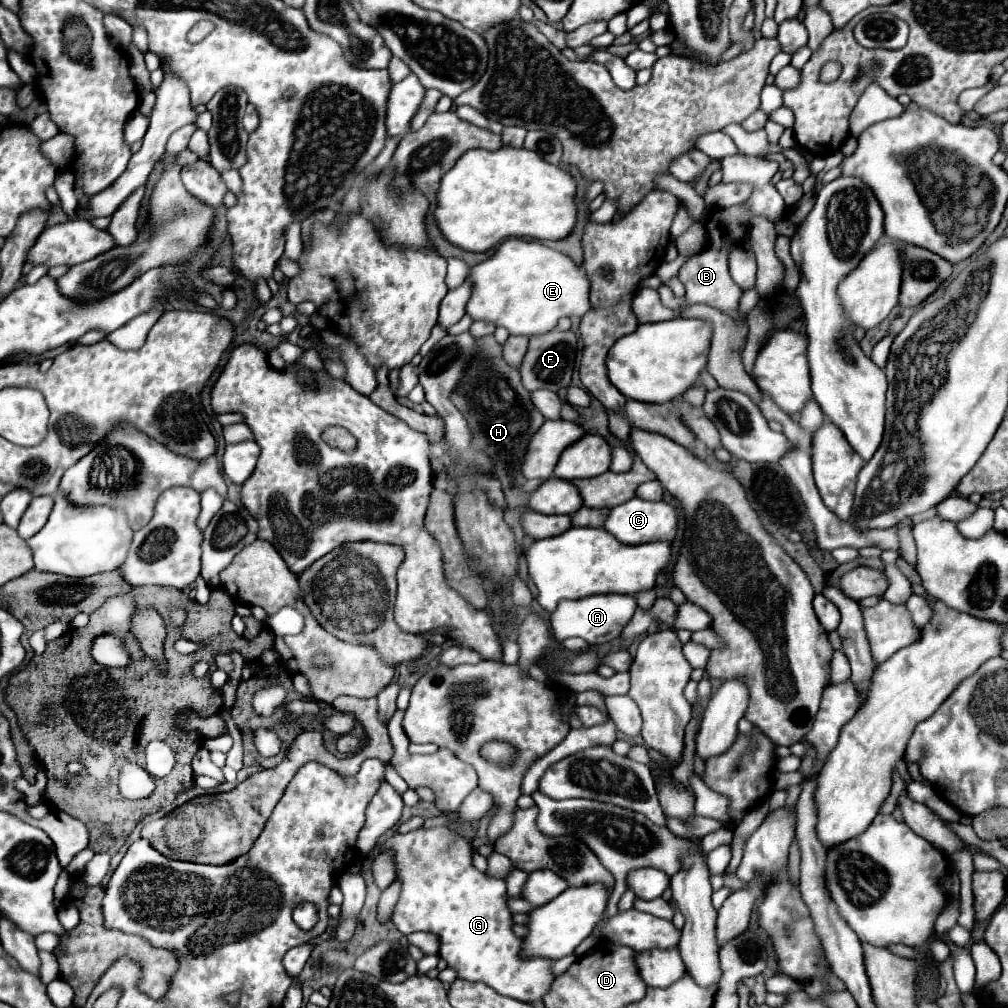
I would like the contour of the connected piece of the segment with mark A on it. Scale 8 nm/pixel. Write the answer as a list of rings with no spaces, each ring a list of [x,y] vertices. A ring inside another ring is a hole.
[[[595,594],[581,600],[563,600],[551,614],[551,628],[559,642],[577,636],[589,644],[605,644],[619,638],[619,634],[635,614],[635,610],[637,610],[635,598],[623,594]]]

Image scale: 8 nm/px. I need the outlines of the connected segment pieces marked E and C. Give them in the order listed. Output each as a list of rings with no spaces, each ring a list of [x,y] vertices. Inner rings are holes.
[[[509,238],[505,240],[495,256],[489,260],[477,264],[471,268],[469,278],[473,282],[473,294],[467,304],[467,314],[473,320],[487,320],[495,326],[503,326],[509,330],[509,334],[521,334],[521,336],[541,336],[557,326],[561,318],[573,318],[583,316],[591,304],[589,304],[589,280],[581,266],[577,266],[569,256],[537,242],[537,240],[521,240],[521,238]]]
[[[635,496],[611,510],[605,522],[605,530],[609,530],[623,544],[647,544],[657,540],[673,540],[677,534],[677,520],[679,520],[677,508],[667,504],[665,500],[653,502],[653,500],[641,500]]]

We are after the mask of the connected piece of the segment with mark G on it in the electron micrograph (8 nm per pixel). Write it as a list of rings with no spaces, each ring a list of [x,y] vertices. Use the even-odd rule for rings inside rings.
[[[439,826],[439,828],[419,828],[409,834],[391,836],[383,850],[395,850],[395,866],[397,876],[401,878],[403,890],[393,912],[393,924],[403,934],[411,932],[431,932],[439,938],[439,956],[447,962],[449,968],[457,970],[457,978],[467,982],[485,982],[501,996],[509,996],[521,1002],[537,1002],[549,992],[555,976],[551,972],[553,960],[545,960],[543,956],[525,958],[521,956],[523,940],[513,934],[513,914],[507,906],[507,886],[504,880],[489,878],[479,872],[473,862],[473,850],[459,834]]]

